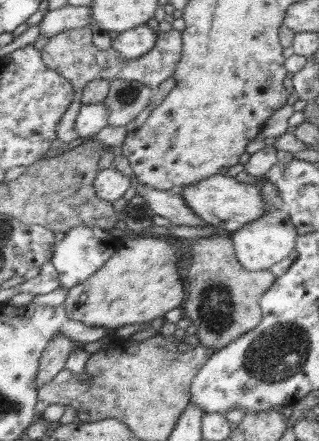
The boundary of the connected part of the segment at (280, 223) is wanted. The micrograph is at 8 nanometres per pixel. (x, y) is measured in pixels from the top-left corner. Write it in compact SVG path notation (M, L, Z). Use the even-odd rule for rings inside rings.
M266 181L259 186L263 198L265 198L265 204L267 204L267 213L229 234L236 252L237 262L249 271L270 270L272 265L283 261L294 250L298 236L296 228L291 223L289 213L285 211L285 201L281 199L277 189Z

